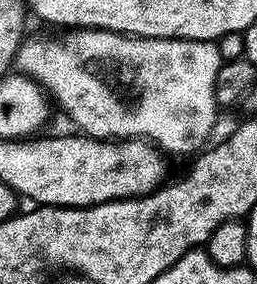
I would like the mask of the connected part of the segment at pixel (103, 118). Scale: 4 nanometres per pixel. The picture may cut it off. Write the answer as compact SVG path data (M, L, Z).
M71 29L63 31L60 37L35 37L24 40L19 47L17 58L18 72L24 77L30 77L36 81L61 108L67 112L67 117L76 125L80 134L89 137L101 137L104 139L146 139L159 146L164 154L200 152L212 140L211 132L215 129L215 84L217 83L217 71L223 66L223 56L219 54L218 44L214 41L186 41L185 39L173 39L172 37L133 37L125 33L111 33L107 29Z

